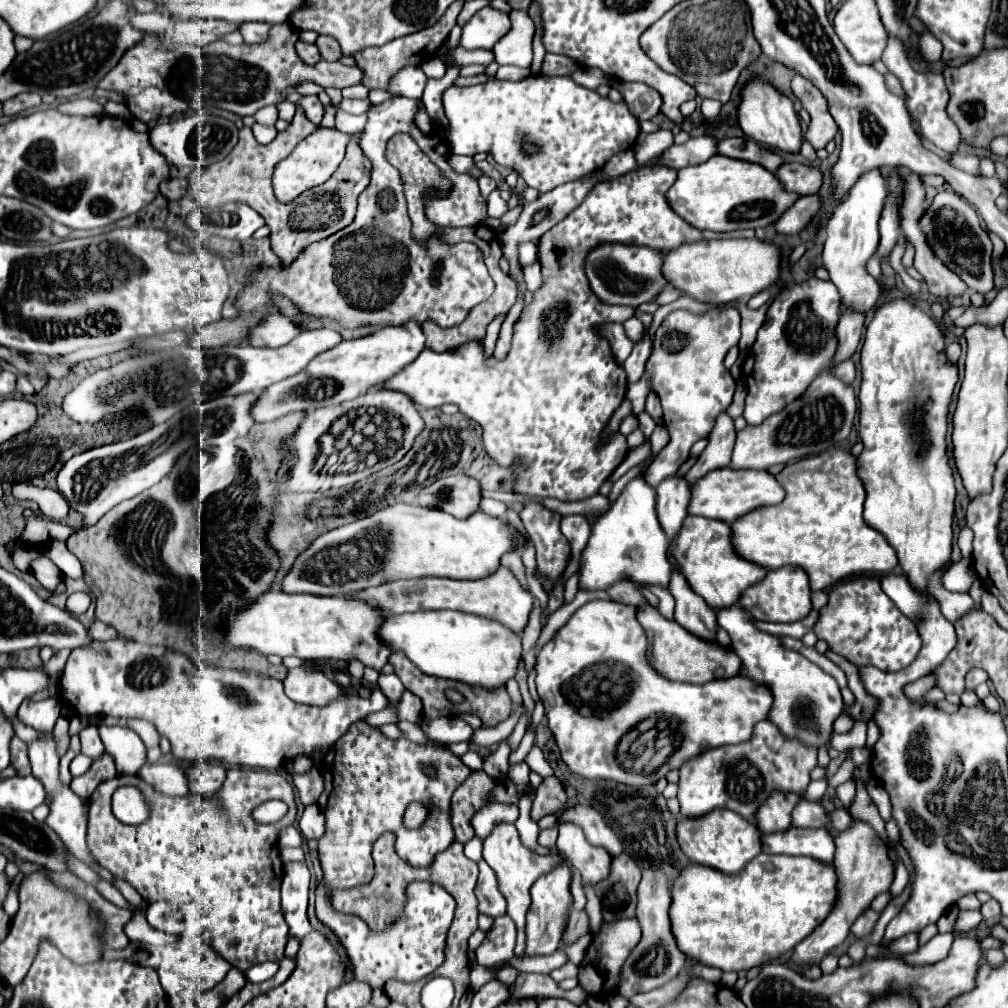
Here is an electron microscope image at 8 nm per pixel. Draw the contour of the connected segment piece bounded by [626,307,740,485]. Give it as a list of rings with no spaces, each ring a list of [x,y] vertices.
[[[734,307],[712,310],[704,315],[694,315],[686,309],[672,311],[656,331],[652,355],[646,365],[646,373],[638,383],[628,385],[626,397],[632,401],[634,413],[644,411],[644,401],[650,391],[660,397],[664,409],[664,425],[670,431],[670,443],[654,457],[648,467],[648,483],[660,485],[664,477],[670,477],[688,459],[692,445],[698,439],[708,437],[714,419],[732,403],[734,379],[724,367],[724,357],[730,347],[740,341],[740,313]]]

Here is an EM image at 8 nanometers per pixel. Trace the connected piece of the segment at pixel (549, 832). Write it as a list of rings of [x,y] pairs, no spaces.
[[[556,827],[544,829],[544,831],[540,831],[540,835],[538,835],[538,843],[544,845],[544,847],[554,849],[554,847],[556,847],[556,835],[558,835],[558,829],[556,829]]]

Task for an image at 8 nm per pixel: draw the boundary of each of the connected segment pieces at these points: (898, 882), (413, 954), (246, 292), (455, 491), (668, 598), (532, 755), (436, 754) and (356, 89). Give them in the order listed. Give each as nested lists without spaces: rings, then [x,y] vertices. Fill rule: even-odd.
[[[898,860],[895,864],[895,877],[889,889],[889,892],[892,895],[892,897],[894,898],[899,896],[903,892],[908,882],[909,872],[904,863],[902,863],[901,860]]]
[[[411,882],[406,889],[406,903],[402,907],[402,913],[396,915],[392,919],[392,925],[384,931],[372,931],[364,919],[336,913],[326,901],[324,889],[318,887],[316,915],[336,933],[340,943],[346,947],[356,979],[372,987],[384,987],[388,979],[418,981],[426,975],[432,975],[442,965],[446,931],[454,917],[454,901],[436,883]]]
[[[398,97],[398,99],[384,101],[382,105],[374,105],[370,109],[368,123],[366,123],[362,137],[360,137],[360,147],[362,147],[362,153],[372,163],[372,181],[366,187],[366,191],[360,195],[354,221],[348,227],[340,229],[338,233],[302,249],[302,253],[290,265],[252,269],[248,275],[248,281],[244,283],[244,287],[240,289],[240,293],[234,299],[234,305],[240,313],[242,311],[266,313],[266,307],[268,307],[268,313],[280,313],[280,309],[274,305],[272,299],[276,295],[284,295],[298,307],[298,311],[304,317],[308,317],[308,319],[328,317],[346,329],[370,327],[370,325],[402,325],[406,321],[416,321],[420,325],[426,321],[434,321],[438,327],[454,327],[454,325],[460,325],[476,305],[480,305],[482,301],[486,301],[492,295],[495,283],[484,263],[482,251],[476,245],[460,243],[454,249],[454,247],[438,241],[436,237],[432,237],[430,247],[422,249],[410,237],[410,221],[408,221],[408,213],[404,207],[400,173],[396,169],[392,169],[392,165],[386,161],[386,143],[396,133],[410,133],[414,137],[414,141],[418,143],[418,147],[422,147],[422,153],[428,155],[428,159],[440,169],[440,173],[446,179],[452,179],[452,189],[446,197],[442,197],[442,199],[432,197],[432,223],[436,223],[440,227],[467,227],[485,224],[486,219],[488,219],[488,213],[486,213],[488,203],[478,189],[478,181],[470,175],[460,175],[460,173],[454,173],[450,169],[450,165],[448,165],[450,149],[448,149],[446,137],[436,135],[436,133],[424,135],[414,125],[414,113],[416,113],[418,103],[420,101],[416,101],[416,99]],[[436,269],[440,273],[436,277],[436,283],[432,283]]]
[[[458,473],[450,477],[440,477],[424,485],[418,493],[418,503],[422,507],[434,507],[446,511],[458,519],[468,519],[476,513],[480,505],[480,485],[472,477]]]
[[[646,585],[654,595],[658,595],[658,599],[660,599],[660,607],[658,607],[658,611],[666,617],[666,619],[672,619],[674,621],[674,597],[668,593],[668,591],[664,591],[664,589],[656,589],[654,585]]]
[[[534,745],[534,747],[532,747],[532,751],[528,753],[528,757],[526,757],[526,763],[530,765],[530,769],[532,769],[532,771],[540,773],[542,777],[552,777],[552,775],[554,775],[552,767],[548,765],[548,761],[544,759],[542,751],[540,751],[536,745]]]
[[[356,721],[324,755],[320,763],[324,793],[318,805],[326,817],[326,831],[318,839],[318,857],[326,887],[350,889],[368,881],[362,857],[372,857],[374,841],[386,831],[396,833],[398,855],[416,867],[428,865],[436,853],[454,841],[450,799],[454,787],[468,779],[470,769],[460,757],[444,751],[438,743],[432,745],[422,747],[412,741],[392,741],[380,729]],[[424,765],[434,769],[434,777],[424,773]],[[412,801],[428,809],[428,819],[420,829],[406,829],[402,823],[404,811]]]
[[[354,85],[354,87],[348,87],[342,91],[342,97],[346,99],[366,99],[370,93],[370,89],[366,85]]]

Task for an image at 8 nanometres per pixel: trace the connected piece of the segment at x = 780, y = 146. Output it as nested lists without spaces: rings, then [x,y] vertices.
[[[752,81],[744,87],[742,101],[738,107],[738,125],[746,137],[758,141],[760,145],[768,145],[784,153],[800,153],[804,135],[794,105],[786,95],[782,95],[766,81]]]

